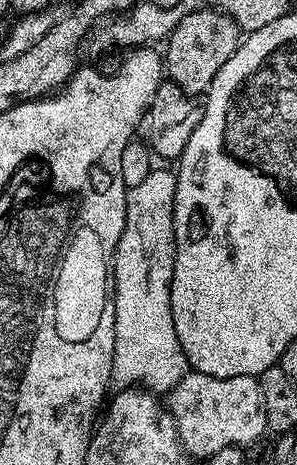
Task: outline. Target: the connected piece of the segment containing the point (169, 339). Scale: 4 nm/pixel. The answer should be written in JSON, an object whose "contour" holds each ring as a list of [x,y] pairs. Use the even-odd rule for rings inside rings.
{"contour":[[[151,154],[152,169],[148,179],[134,189],[126,191],[126,218],[124,231],[112,254],[112,288],[114,290],[114,314],[116,315],[116,343],[112,355],[111,382],[119,390],[149,386],[155,394],[166,395],[188,372],[186,356],[180,347],[176,327],[172,323],[172,299],[168,286],[172,283],[174,270],[174,200],[177,176],[163,169],[167,158]]]}

